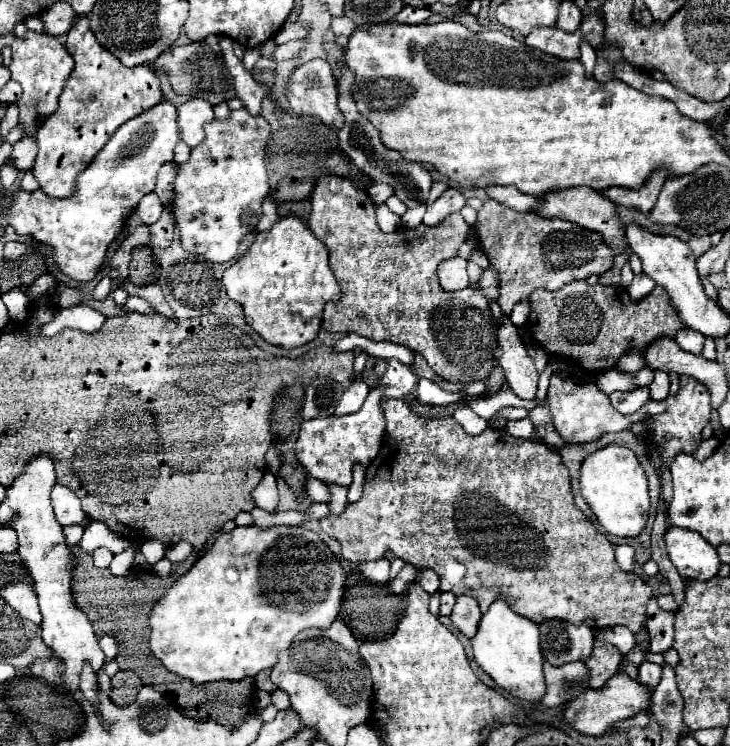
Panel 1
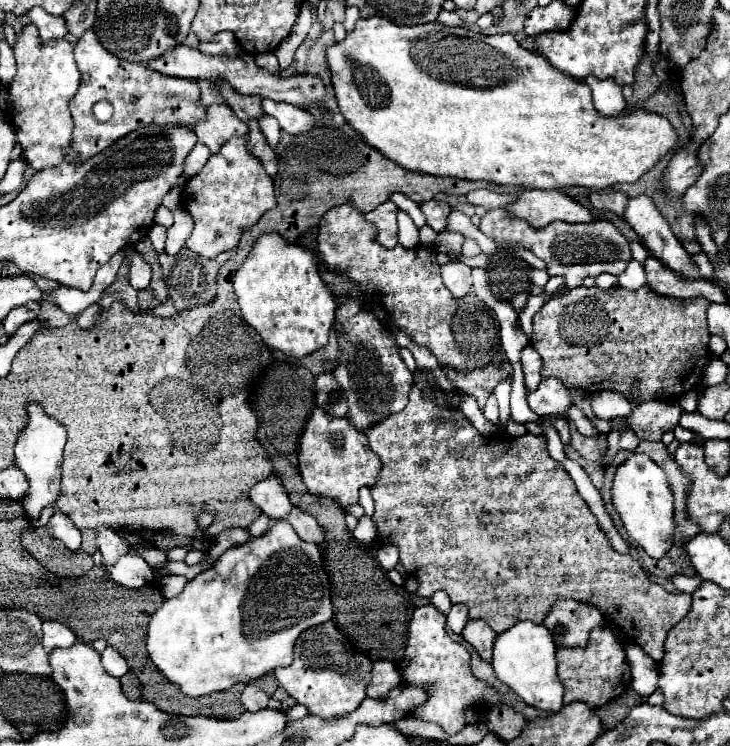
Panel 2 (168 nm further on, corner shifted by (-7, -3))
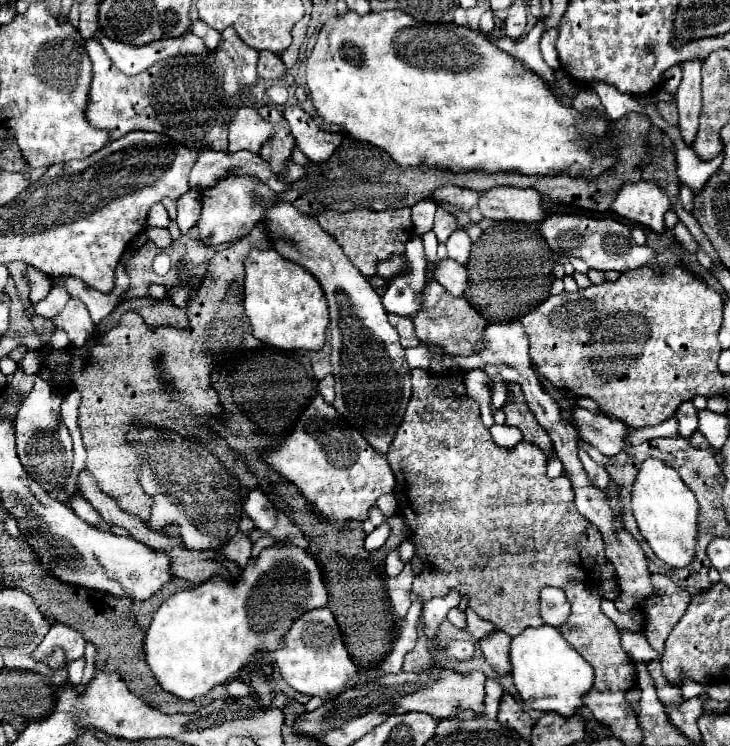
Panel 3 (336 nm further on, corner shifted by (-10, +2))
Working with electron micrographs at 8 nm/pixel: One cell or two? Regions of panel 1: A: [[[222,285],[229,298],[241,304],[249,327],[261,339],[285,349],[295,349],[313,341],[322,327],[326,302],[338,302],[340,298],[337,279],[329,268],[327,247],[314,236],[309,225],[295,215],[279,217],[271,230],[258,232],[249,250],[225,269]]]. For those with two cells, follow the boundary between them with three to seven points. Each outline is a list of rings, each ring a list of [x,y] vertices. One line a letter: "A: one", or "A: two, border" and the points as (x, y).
A: one

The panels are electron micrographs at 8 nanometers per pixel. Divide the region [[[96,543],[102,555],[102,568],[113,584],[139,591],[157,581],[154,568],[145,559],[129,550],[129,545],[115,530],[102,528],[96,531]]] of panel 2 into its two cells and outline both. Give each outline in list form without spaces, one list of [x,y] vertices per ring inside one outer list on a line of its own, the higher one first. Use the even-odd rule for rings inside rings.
[[[102,528],[96,531],[96,543],[102,555],[103,566],[113,565],[122,555],[128,554],[129,545],[121,536],[117,536],[115,530]]]
[[[129,551],[122,555],[113,565],[102,566],[108,580],[118,584],[121,588],[139,591],[157,581],[154,568],[145,559]]]

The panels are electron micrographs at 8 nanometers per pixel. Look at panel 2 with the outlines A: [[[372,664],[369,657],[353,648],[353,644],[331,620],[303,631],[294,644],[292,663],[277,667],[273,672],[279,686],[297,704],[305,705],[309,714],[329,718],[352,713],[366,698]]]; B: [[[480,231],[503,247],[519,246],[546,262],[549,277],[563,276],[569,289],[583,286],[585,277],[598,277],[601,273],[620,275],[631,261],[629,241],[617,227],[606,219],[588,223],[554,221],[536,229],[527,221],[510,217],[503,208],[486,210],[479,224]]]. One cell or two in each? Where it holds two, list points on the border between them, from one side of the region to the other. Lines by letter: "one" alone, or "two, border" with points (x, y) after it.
A: one
B: one

